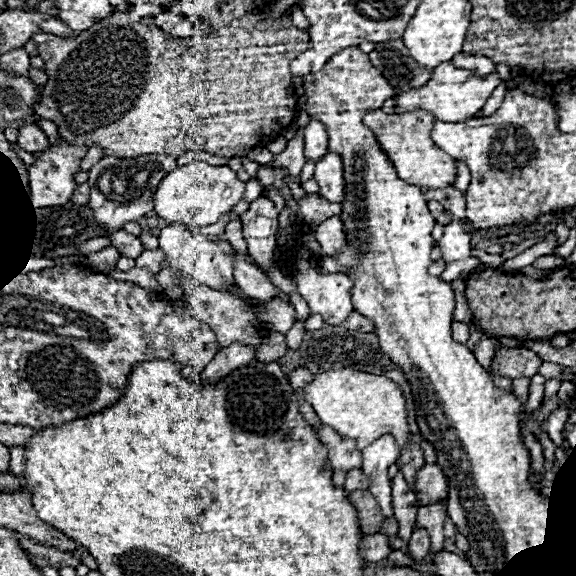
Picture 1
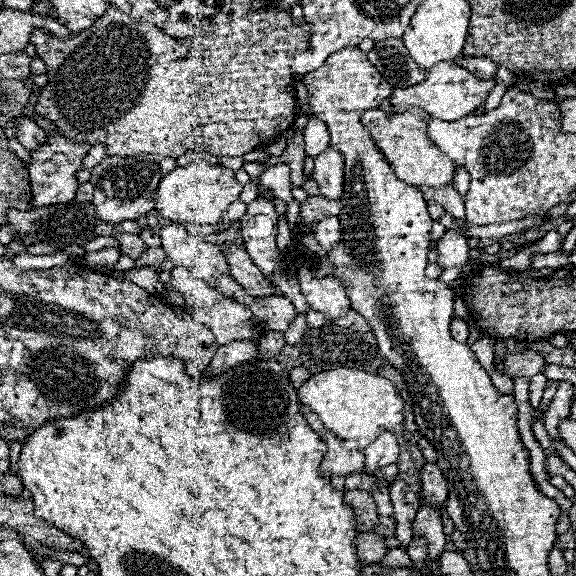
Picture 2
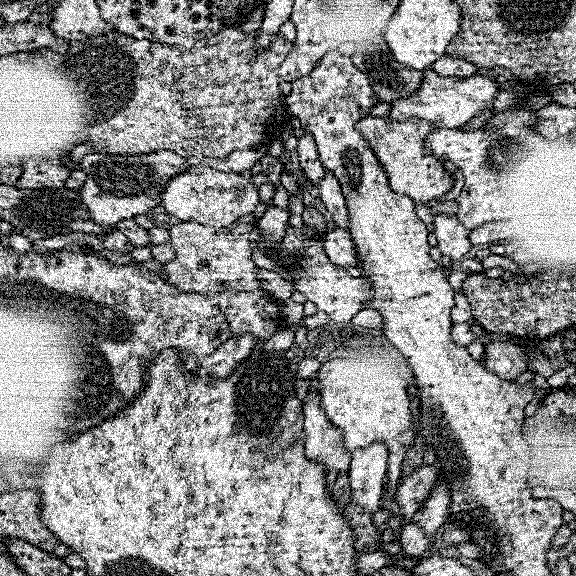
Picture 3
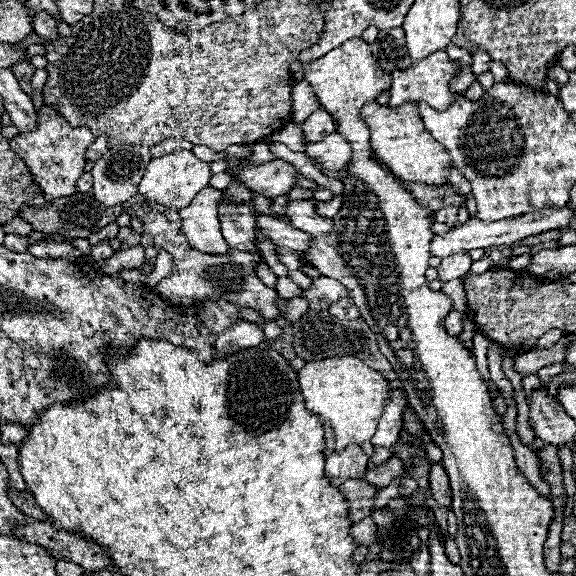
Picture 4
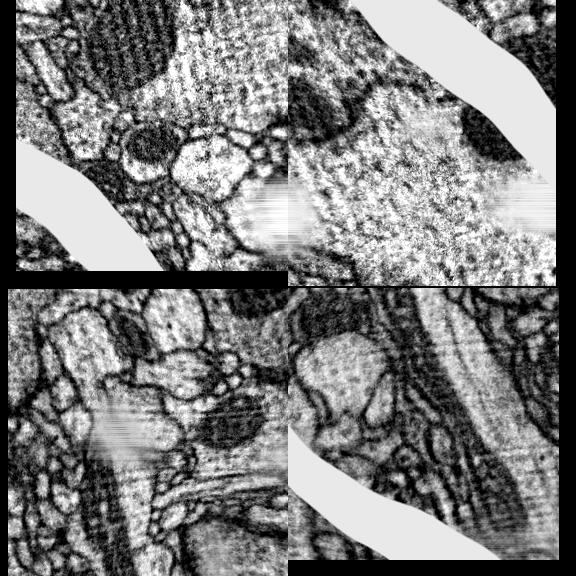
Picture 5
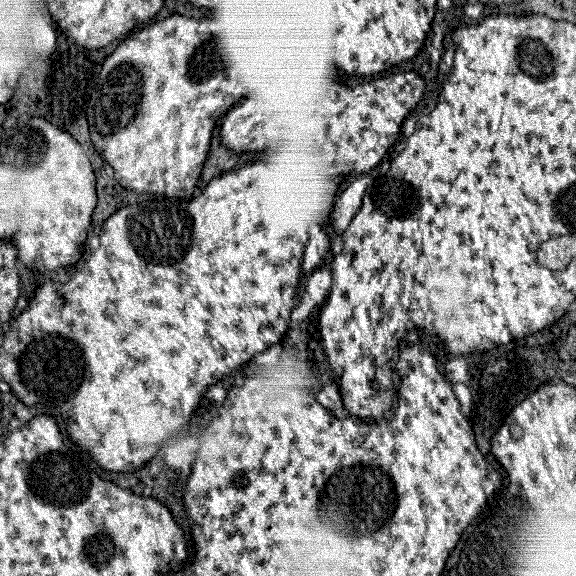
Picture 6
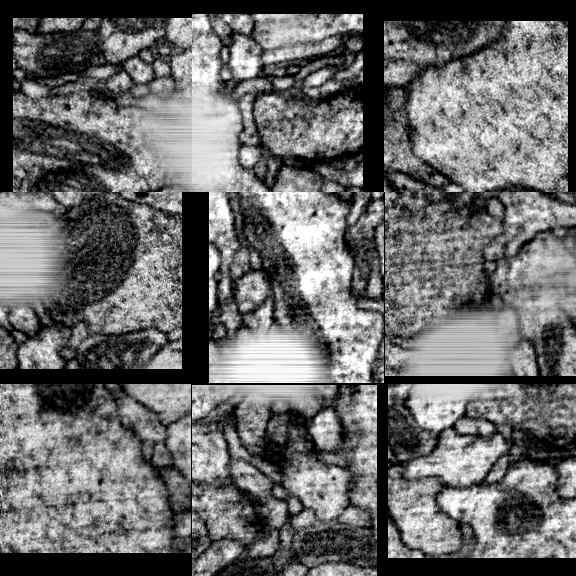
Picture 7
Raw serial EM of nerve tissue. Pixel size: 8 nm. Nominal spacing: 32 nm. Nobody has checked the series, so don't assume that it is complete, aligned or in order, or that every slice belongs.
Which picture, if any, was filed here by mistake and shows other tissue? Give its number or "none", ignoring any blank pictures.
6

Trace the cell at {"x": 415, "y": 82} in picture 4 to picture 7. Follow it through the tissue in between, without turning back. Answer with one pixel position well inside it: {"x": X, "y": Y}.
{"x": 459, "y": 460}

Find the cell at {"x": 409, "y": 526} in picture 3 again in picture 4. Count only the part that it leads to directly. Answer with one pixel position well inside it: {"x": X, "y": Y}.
{"x": 420, "y": 562}

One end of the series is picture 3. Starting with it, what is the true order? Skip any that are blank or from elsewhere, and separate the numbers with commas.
3, 7, 1, 2, 5, 4

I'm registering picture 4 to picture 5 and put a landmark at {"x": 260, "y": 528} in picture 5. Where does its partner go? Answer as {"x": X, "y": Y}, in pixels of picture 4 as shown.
{"x": 544, "y": 277}

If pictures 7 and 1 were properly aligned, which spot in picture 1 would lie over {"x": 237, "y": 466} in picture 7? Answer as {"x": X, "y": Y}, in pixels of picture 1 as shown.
{"x": 245, "y": 273}

